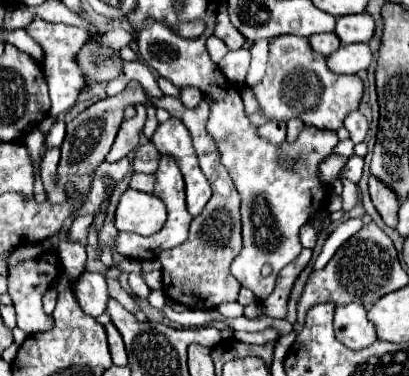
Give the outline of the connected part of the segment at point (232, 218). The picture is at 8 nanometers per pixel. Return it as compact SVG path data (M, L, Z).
M164 97L156 101L158 107L164 107L170 111L172 117L178 117L190 131L194 149L200 159L200 169L204 171L206 179L212 185L212 199L204 207L204 211L192 219L190 235L188 239L172 247L164 253L160 253L162 263L162 279L164 279L164 291L170 299L176 303L184 303L190 309L214 309L216 305L224 301L236 301L240 283L230 275L230 263L242 249L242 235L240 235L240 193L236 191L228 171L224 165L220 165L220 151L212 139L212 135L206 131L206 123L210 117L210 101L202 99L202 103L194 109L188 109L182 105L180 99Z

